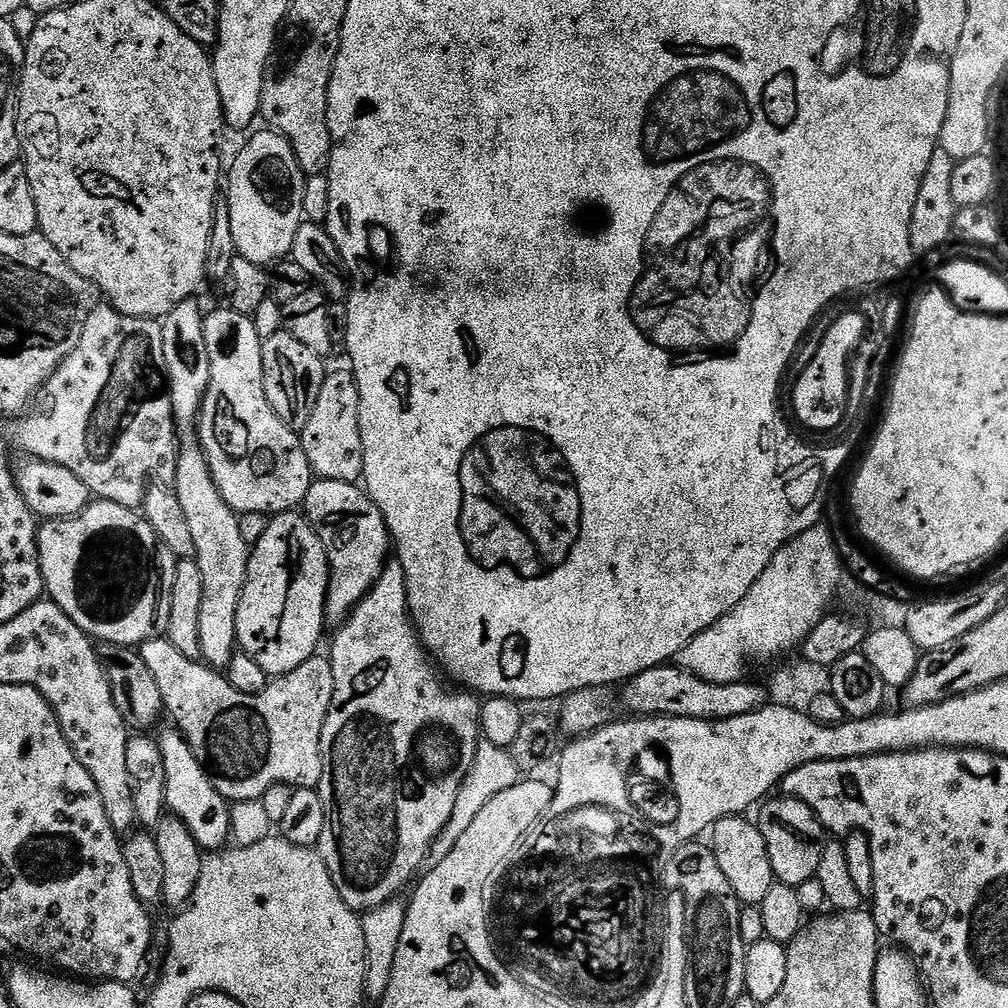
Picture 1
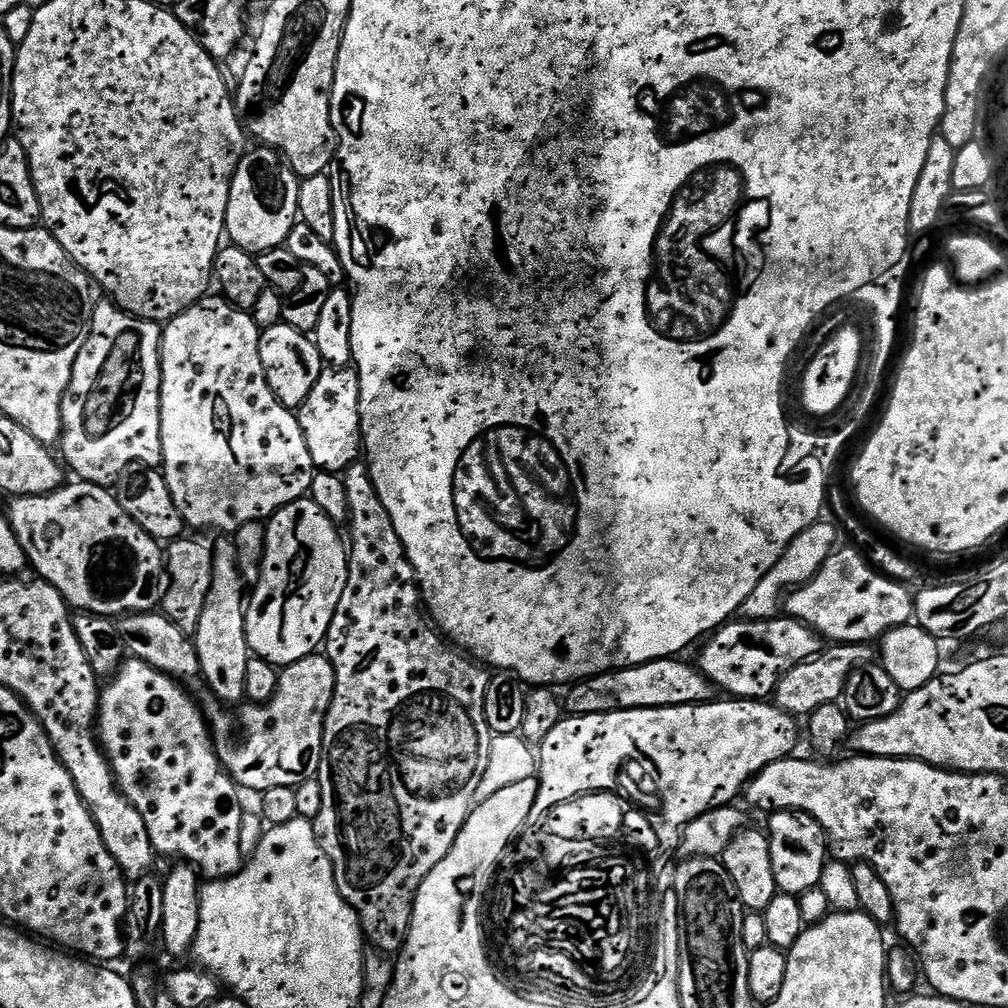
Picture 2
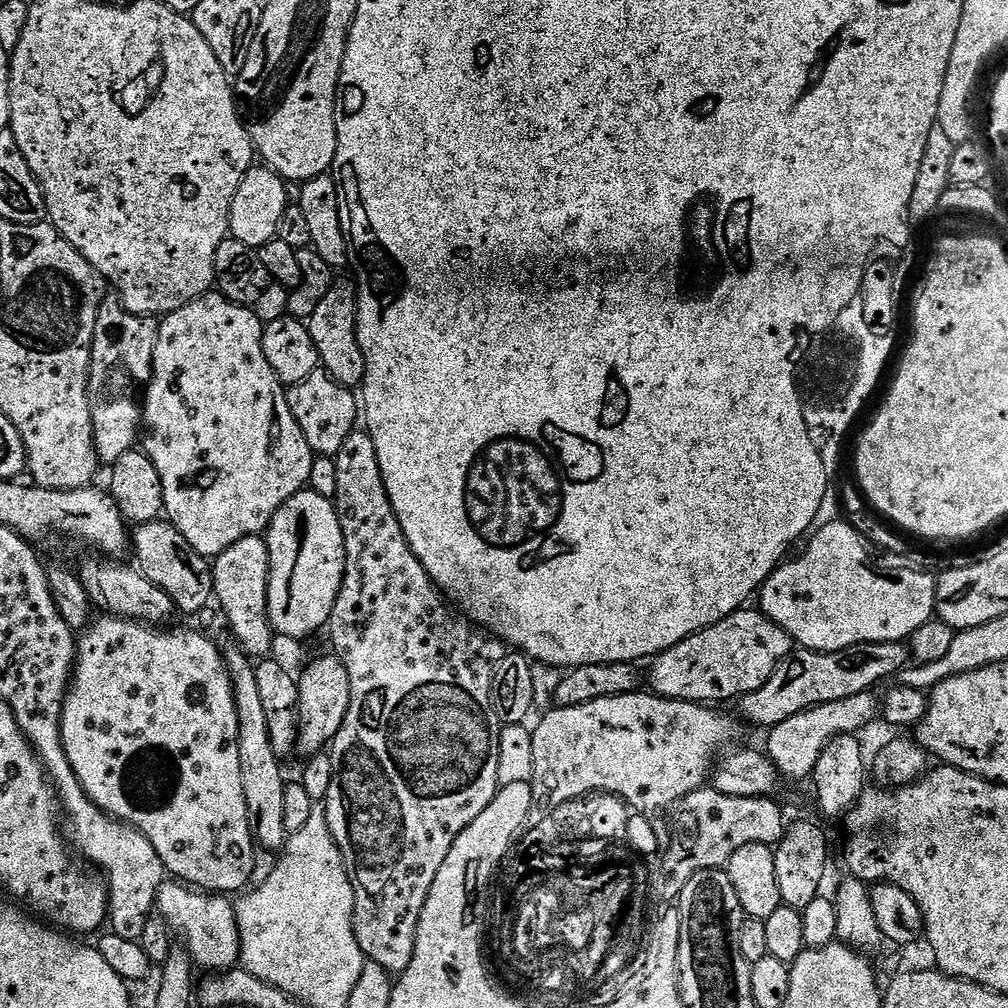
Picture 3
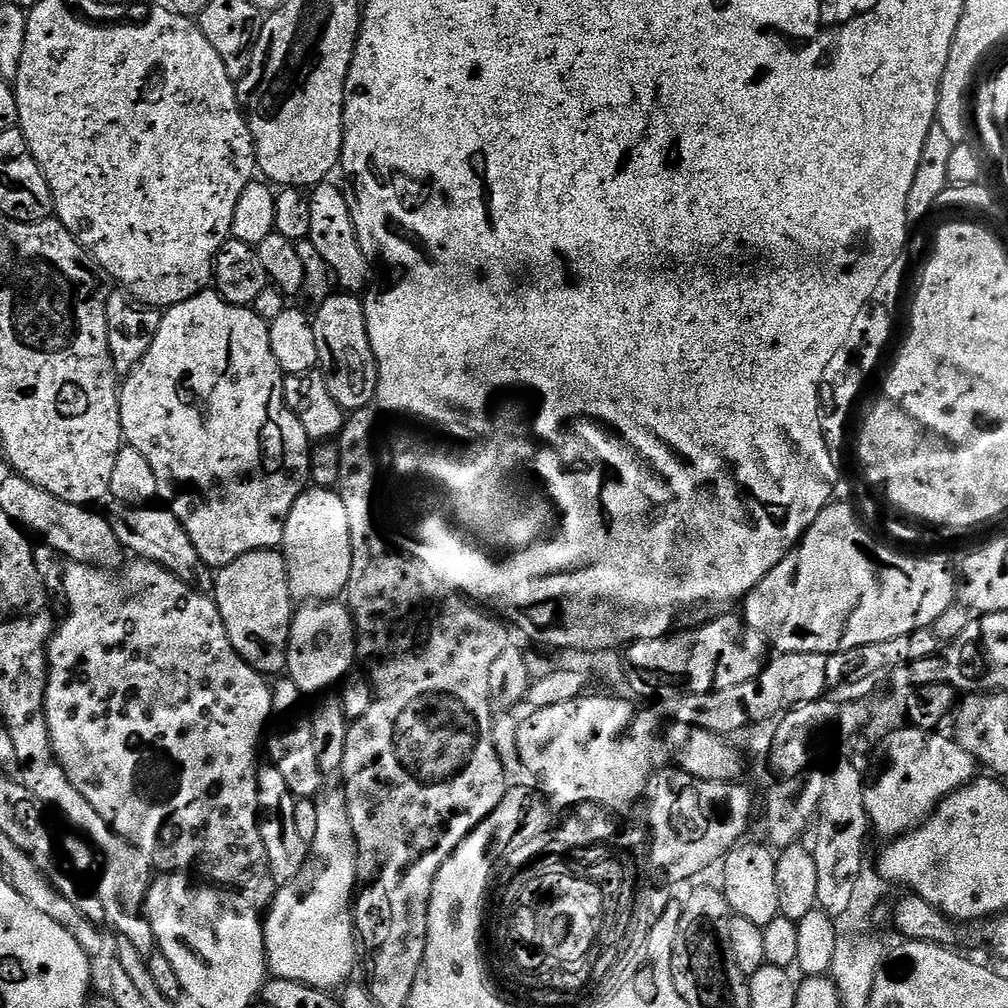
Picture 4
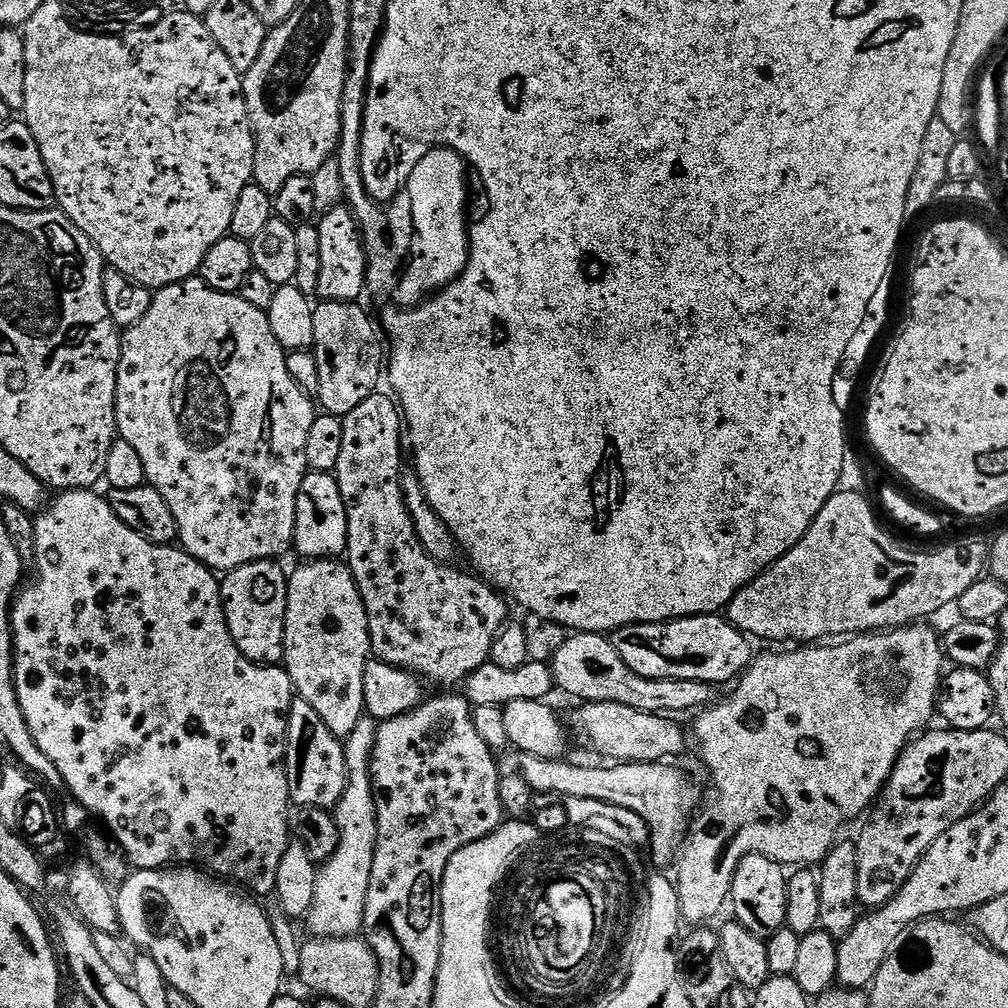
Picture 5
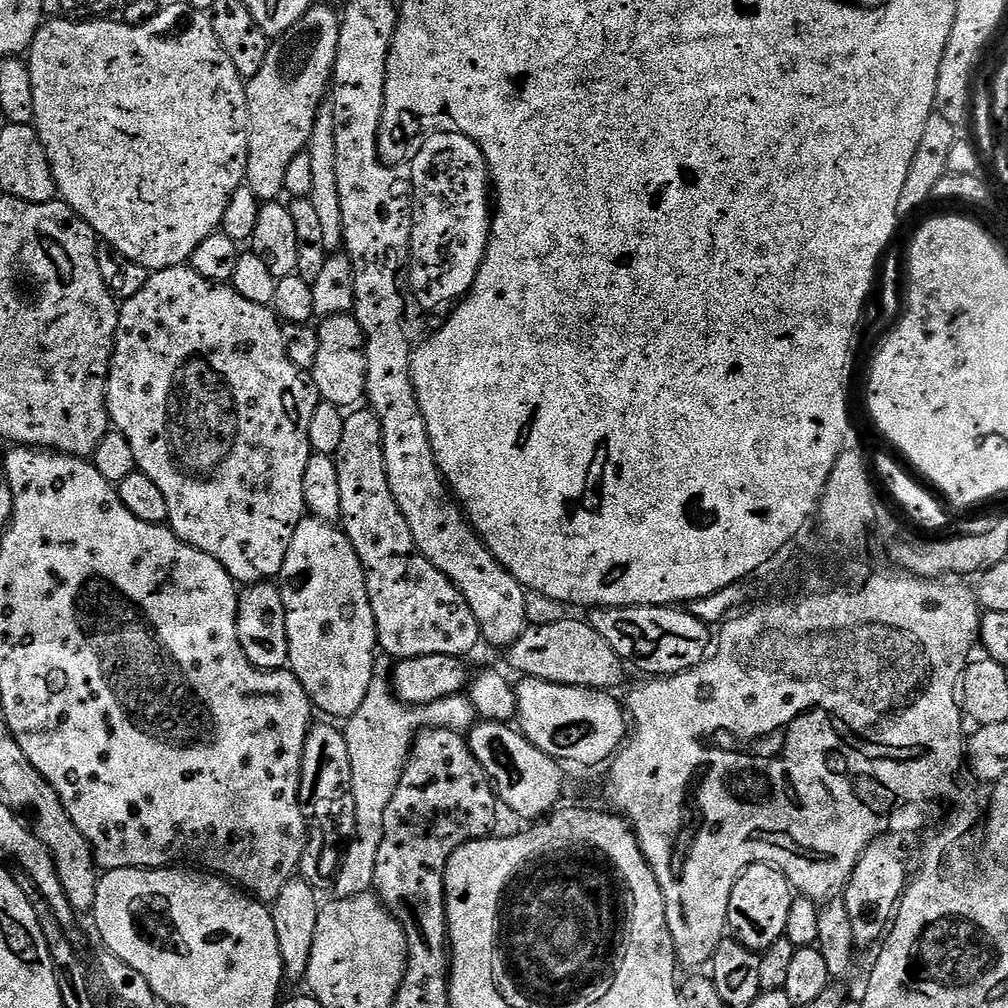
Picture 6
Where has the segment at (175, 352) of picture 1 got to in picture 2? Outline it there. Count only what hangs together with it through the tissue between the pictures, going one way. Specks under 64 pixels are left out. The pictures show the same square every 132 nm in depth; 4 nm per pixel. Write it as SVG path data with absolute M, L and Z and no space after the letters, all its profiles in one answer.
M228 538L217 540L220 541L215 541L212 550L210 594L206 594L206 606L202 606L202 618L198 621L194 643L200 663L200 676L208 683L212 691L209 693L225 706L236 706L246 697L246 662L250 658L244 625L246 592L240 585L242 577L235 543Z

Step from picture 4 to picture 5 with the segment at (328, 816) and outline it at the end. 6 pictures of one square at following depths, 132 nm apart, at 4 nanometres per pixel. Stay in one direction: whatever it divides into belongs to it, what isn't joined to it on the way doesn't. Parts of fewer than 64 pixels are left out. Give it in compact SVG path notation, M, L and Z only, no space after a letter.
M371 718L360 720L358 726L354 726L354 730L343 741L348 781L346 782L346 788L342 790L342 798L336 803L334 809L336 829L340 835L340 841L338 842L338 850L334 850L332 857L325 864L319 865L316 874L316 885L314 886L314 902L310 906L306 917L308 928L312 931L309 933L316 938L352 938L364 926L364 903L370 890L370 874L374 870L374 850L376 849L378 830L372 780L368 776L377 727L377 721Z

